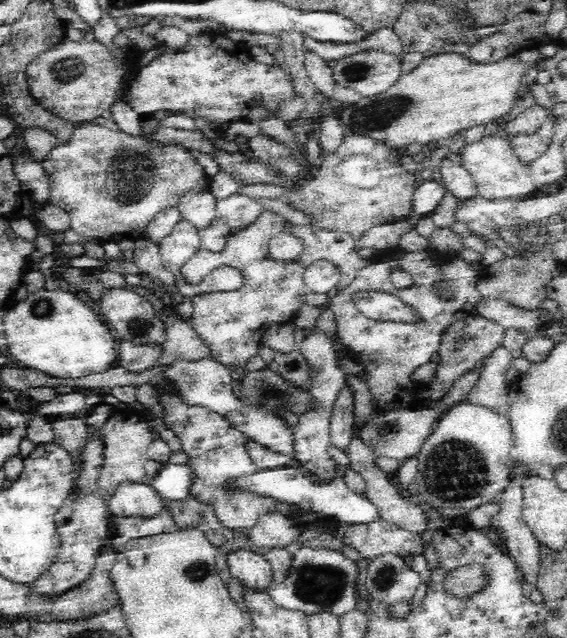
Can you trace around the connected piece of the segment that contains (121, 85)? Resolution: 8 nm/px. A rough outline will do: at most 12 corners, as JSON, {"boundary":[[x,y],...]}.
{"boundary":[[66,38],[28,65],[30,91],[81,124],[111,111],[144,52]]}

